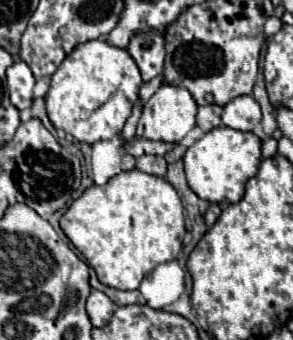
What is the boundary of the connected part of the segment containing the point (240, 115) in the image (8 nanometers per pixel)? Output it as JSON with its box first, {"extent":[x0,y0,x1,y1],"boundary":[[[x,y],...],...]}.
{"extent":[222,95,260,131],"boundary":[[[242,95],[232,99],[222,113],[222,123],[230,129],[252,131],[260,123],[260,105],[250,95]]]}

